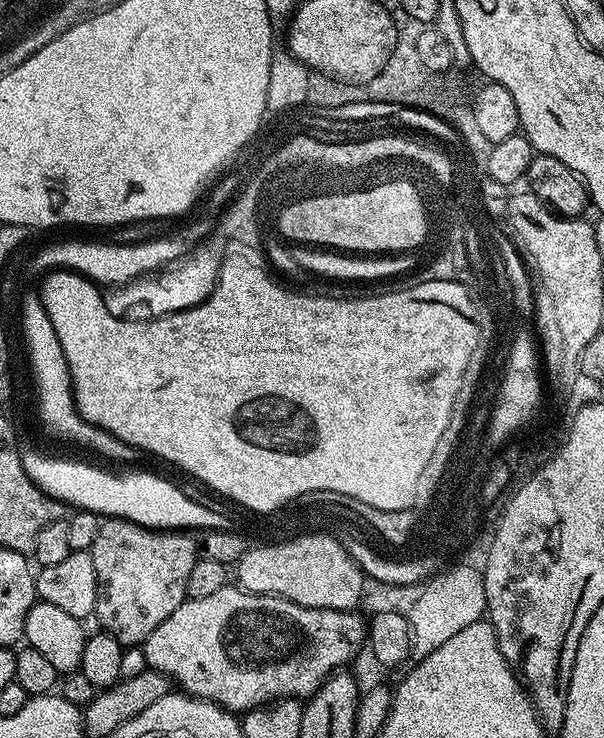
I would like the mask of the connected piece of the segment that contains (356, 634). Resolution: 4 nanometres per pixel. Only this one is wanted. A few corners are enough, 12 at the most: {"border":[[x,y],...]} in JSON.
{"border":[[226,586],[142,647],[247,714],[313,696],[366,644],[355,611]]}

